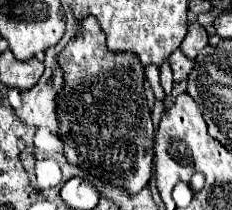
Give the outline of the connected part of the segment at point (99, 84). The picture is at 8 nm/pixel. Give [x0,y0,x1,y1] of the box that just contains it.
[57,18,153,194]

